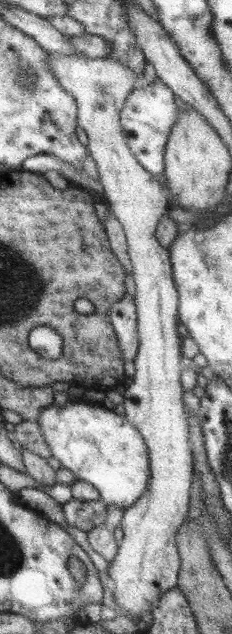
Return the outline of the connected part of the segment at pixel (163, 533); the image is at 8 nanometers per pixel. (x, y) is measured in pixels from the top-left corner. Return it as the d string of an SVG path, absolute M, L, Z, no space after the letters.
M48 53L47 65L65 88L74 97L77 104L77 125L86 132L89 143L87 149L92 155L104 187L104 199L116 220L122 225L128 256L132 262L132 272L136 284L135 305L137 306L137 330L139 347L135 356L135 374L133 381L125 386L123 394L124 410L127 419L143 436L150 457L150 480L145 493L130 507L125 509L121 524L124 532L119 543L117 556L109 562L108 574L113 580L113 598L117 606L125 610L125 616L149 618L155 606L159 605L161 596L178 584L181 569L181 558L177 549L176 533L186 521L190 506L190 484L193 474L193 454L189 442L189 416L183 405L183 386L181 374L184 369L180 362L183 357L183 338L177 332L180 321L179 292L173 277L173 266L169 250L160 245L156 232L160 218L170 210L170 202L166 196L159 176L150 174L134 156L121 123L121 110L126 99L140 80L135 72L125 64L113 58L88 58L84 55L65 55Z

